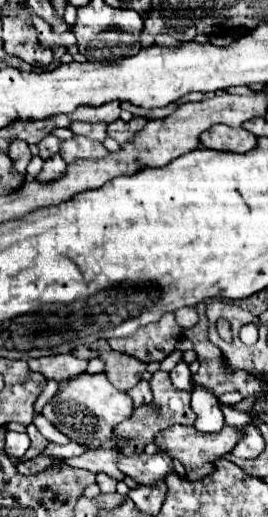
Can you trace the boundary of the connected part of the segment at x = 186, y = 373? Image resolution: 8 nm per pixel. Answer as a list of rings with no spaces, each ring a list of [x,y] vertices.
[[[180,360],[172,370],[170,370],[170,380],[174,386],[178,386],[180,390],[192,390],[192,374],[190,368],[184,360]]]

